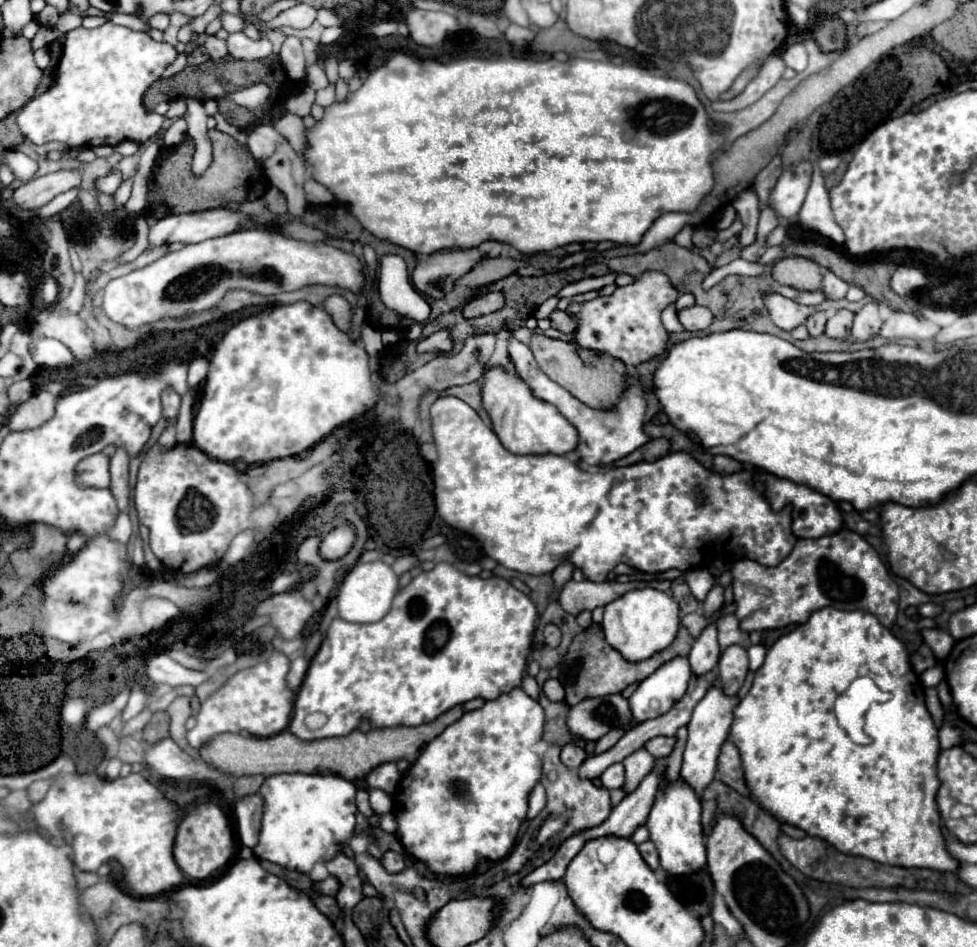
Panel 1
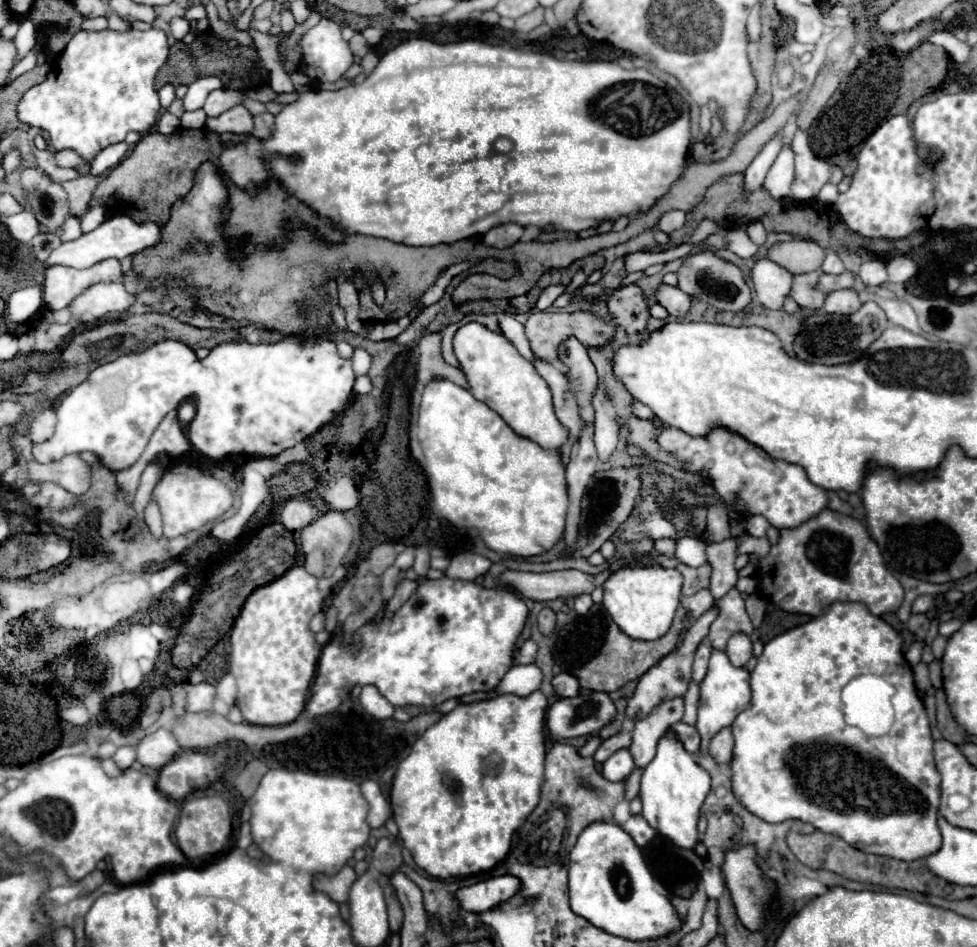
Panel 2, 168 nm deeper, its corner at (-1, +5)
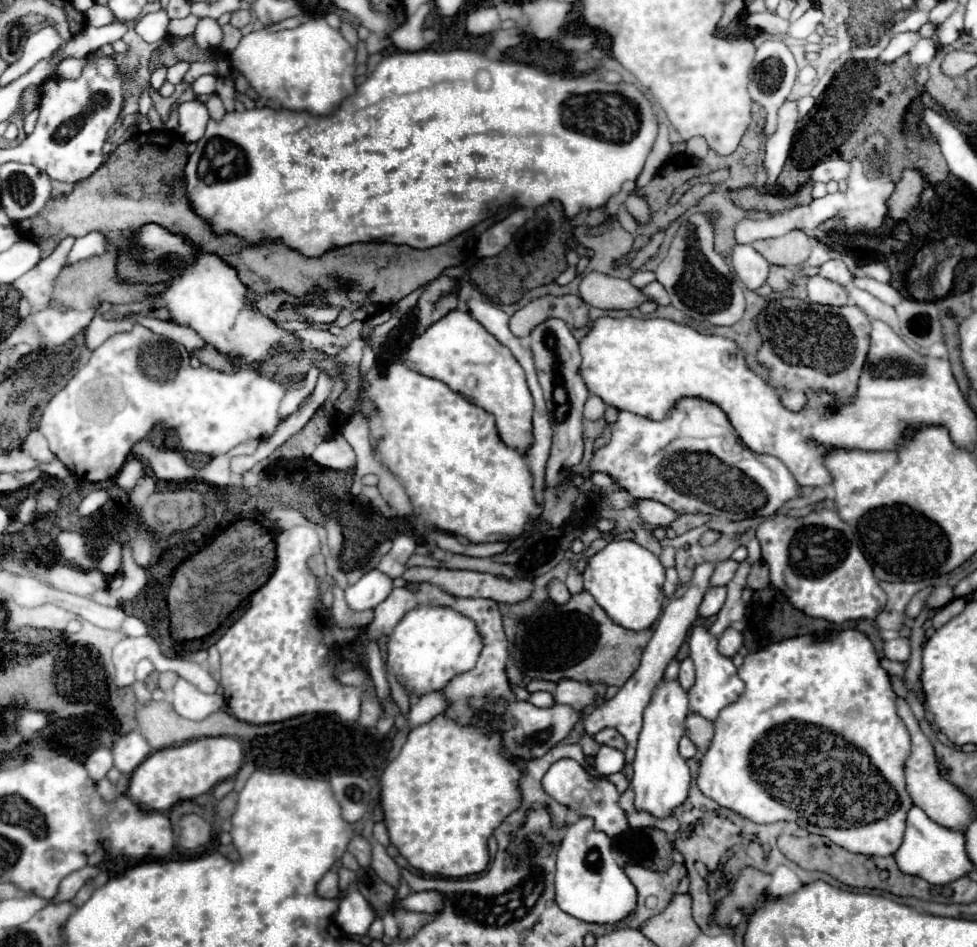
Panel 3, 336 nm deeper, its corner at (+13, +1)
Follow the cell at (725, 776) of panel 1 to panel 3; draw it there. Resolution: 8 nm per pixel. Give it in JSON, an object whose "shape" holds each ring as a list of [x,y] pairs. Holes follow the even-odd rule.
{"shape":[[[688,713],[686,727],[688,727],[688,737],[692,739],[692,743],[698,747],[700,753],[704,753],[710,745],[710,737],[714,735],[714,725],[698,713]]]}

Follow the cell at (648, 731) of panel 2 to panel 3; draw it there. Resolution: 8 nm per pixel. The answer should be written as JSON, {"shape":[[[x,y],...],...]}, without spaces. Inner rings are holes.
{"shape":[[[704,561],[694,569],[694,575],[692,575],[692,581],[690,581],[686,593],[682,597],[674,597],[668,603],[668,607],[662,611],[662,615],[658,619],[658,625],[652,633],[652,639],[648,641],[648,645],[642,653],[642,661],[640,661],[638,669],[634,671],[634,675],[620,687],[620,691],[612,699],[606,699],[604,703],[596,705],[590,715],[582,717],[586,733],[598,733],[606,727],[614,727],[614,729],[620,731],[624,735],[626,743],[628,743],[628,749],[626,749],[626,761],[628,763],[634,761],[634,749],[636,749],[636,741],[638,741],[638,735],[640,735],[640,729],[642,729],[642,709],[646,709],[646,705],[650,701],[650,693],[654,691],[654,685],[662,679],[664,669],[676,657],[680,645],[684,643],[684,639],[690,631],[690,627],[696,623],[698,607],[704,599],[704,593],[710,587],[710,577],[712,577],[714,569],[716,569],[716,563],[710,563],[710,561]]]}

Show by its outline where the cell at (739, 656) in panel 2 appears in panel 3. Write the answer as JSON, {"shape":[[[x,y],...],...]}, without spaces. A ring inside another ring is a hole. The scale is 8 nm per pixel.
{"shape":[[[728,627],[728,629],[722,633],[722,637],[720,637],[720,647],[718,647],[718,651],[720,651],[722,655],[726,655],[726,657],[734,657],[734,653],[738,653],[740,647],[742,647],[742,633],[736,631],[736,629],[732,629],[732,627]]]}

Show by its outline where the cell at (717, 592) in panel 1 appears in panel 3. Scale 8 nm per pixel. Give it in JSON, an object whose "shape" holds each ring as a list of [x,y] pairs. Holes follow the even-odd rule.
{"shape":[[[726,559],[726,561],[718,563],[718,567],[716,567],[716,571],[710,579],[710,585],[726,585],[734,577],[736,569],[738,569],[738,563],[732,561],[732,559]]]}

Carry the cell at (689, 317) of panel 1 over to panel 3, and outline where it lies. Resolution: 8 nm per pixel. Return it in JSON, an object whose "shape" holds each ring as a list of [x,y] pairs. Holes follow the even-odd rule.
{"shape":[[[598,271],[582,275],[578,291],[588,305],[598,309],[636,309],[644,301],[650,301],[630,281],[610,277]]]}

